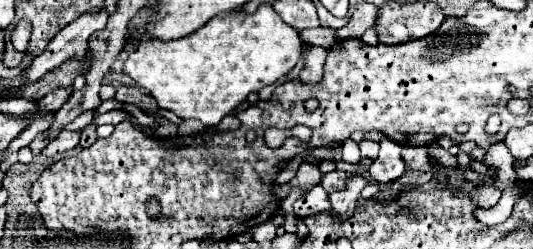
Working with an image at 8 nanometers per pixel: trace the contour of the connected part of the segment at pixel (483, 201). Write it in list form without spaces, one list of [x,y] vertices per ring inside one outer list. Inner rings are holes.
[[[480,184],[480,188],[476,190],[476,204],[480,208],[492,208],[498,200],[500,200],[502,190],[498,190],[492,184]]]

